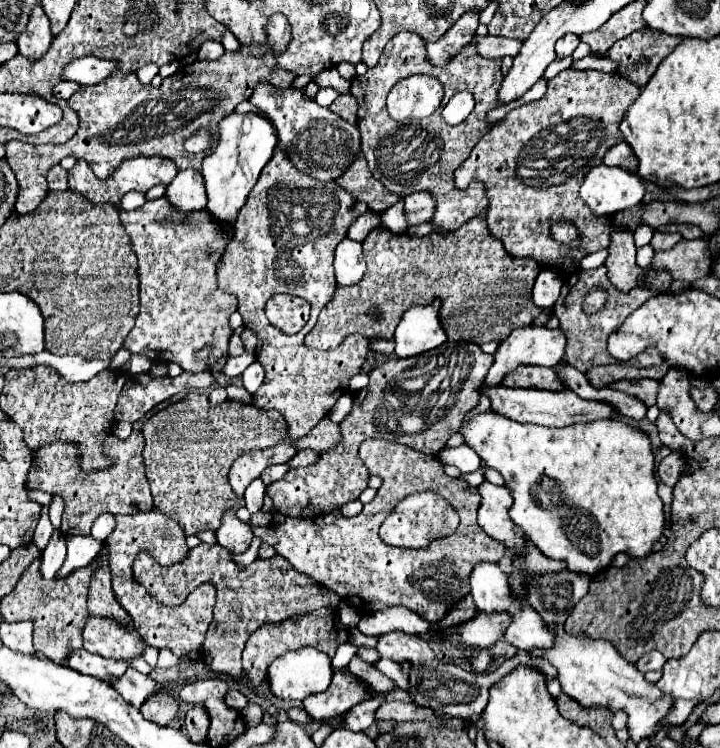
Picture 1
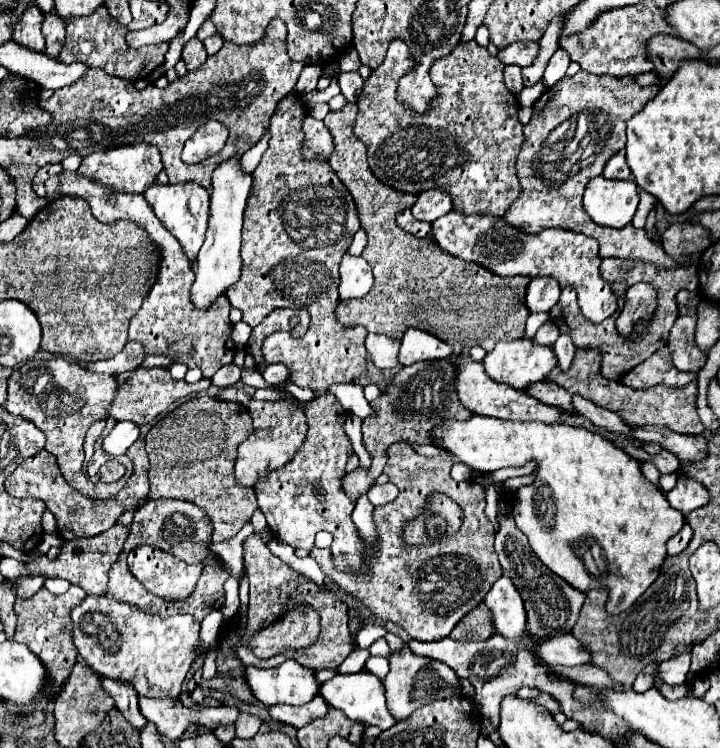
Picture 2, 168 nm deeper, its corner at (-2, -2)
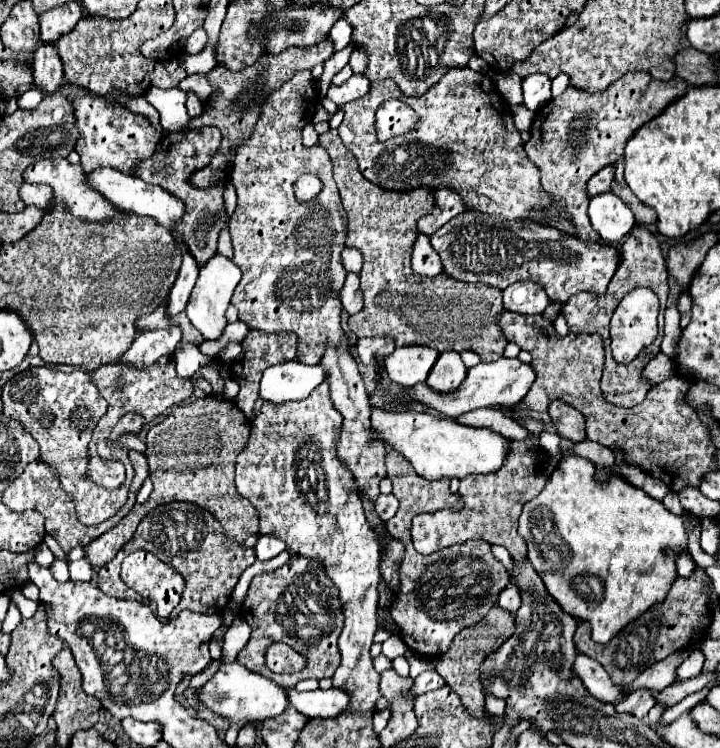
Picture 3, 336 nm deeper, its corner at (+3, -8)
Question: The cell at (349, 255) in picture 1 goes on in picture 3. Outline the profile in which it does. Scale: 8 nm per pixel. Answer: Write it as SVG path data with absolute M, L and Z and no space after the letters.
M348 273L344 289L340 293L340 301L348 315L354 315L362 309L362 291L360 291L360 277L356 273Z

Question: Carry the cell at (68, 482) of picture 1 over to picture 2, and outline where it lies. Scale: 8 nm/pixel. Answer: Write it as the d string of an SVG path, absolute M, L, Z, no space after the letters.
M139 437L127 451L129 459L133 461L133 475L129 477L127 485L123 487L123 491L119 491L115 495L115 499L107 499L103 503L95 503L95 499L87 499L83 493L75 491L61 475L59 465L55 463L55 455L47 453L45 449L23 461L23 465L17 467L15 473L11 473L5 481L5 489L19 499L39 499L45 501L47 507L53 511L55 519L57 519L57 531L65 541L77 539L77 537L95 537L103 531L107 531L109 527L113 527L115 519L119 515L123 515L125 511L133 511L139 507L141 499L147 499L149 489L147 489L147 469L149 469L149 459L145 453L145 439Z

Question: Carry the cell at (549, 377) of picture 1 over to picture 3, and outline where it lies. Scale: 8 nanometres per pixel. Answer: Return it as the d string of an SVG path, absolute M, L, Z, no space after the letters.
M554 401L548 409L548 415L562 439L570 439L574 443L586 439L584 417L582 417L582 413L574 411L570 405L566 405L562 401Z

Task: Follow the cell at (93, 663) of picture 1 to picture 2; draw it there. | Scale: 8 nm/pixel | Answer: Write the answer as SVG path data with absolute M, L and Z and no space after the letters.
M99 675L101 687L113 697L113 701L117 703L117 709L123 713L123 717L135 727L141 729L147 719L139 713L139 705L137 705L137 695L135 689L131 687L131 683L119 683L117 679L107 679L105 675Z

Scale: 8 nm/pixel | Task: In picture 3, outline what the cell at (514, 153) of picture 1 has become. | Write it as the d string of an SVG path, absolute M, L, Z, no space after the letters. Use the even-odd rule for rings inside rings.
M630 71L614 81L606 93L586 93L574 87L568 87L560 97L546 103L534 117L532 139L524 145L528 157L542 173L542 187L558 203L558 209L568 209L574 217L578 229L578 239L598 241L598 233L590 229L586 217L586 181L606 165L616 163L626 147L626 141L634 135L638 127L658 117L674 99L686 95L688 83L674 77L670 81L656 81L646 71ZM584 113L586 119L574 119L574 115Z

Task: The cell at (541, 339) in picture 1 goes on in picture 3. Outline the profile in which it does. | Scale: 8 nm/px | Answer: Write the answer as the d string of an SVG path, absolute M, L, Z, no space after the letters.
M500 357L492 363L478 363L476 367L470 367L466 373L466 379L454 393L434 393L426 383L418 383L410 389L404 389L398 397L384 397L384 407L404 407L408 403L420 403L424 407L430 407L446 417L460 417L462 413L468 413L472 409L480 407L514 407L524 399L528 389L534 383L534 371L530 365L518 361L518 359L506 359Z

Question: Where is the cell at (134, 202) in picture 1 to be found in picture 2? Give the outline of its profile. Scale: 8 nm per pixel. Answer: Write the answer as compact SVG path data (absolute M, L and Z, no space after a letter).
M179 183L179 185L151 185L143 193L147 203L153 207L155 215L161 219L163 227L179 239L183 251L189 259L195 261L199 247L203 245L203 235L207 229L207 215L209 215L209 193L199 183Z

